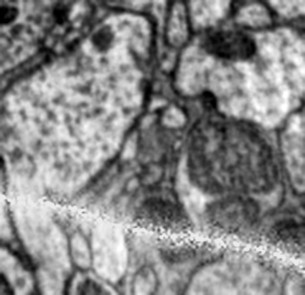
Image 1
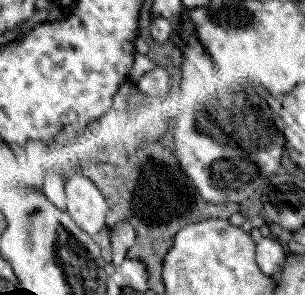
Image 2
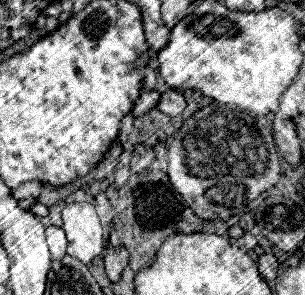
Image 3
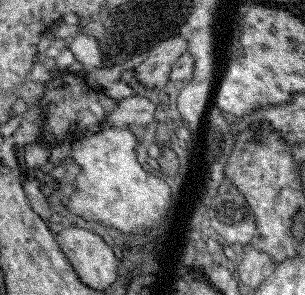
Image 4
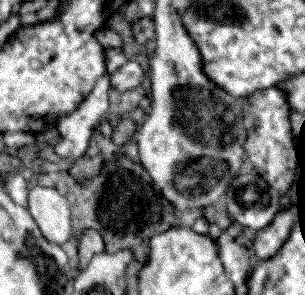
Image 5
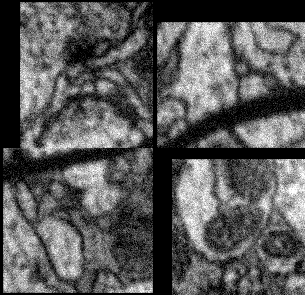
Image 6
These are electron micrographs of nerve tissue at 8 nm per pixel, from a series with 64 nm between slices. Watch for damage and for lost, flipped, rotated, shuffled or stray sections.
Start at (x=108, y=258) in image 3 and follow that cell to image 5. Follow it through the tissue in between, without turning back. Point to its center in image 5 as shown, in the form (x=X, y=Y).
(x=91, y=244)

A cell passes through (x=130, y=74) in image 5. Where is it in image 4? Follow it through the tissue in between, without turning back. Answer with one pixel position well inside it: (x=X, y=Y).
(x=133, y=110)

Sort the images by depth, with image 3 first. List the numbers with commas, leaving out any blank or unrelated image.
3, 1, 2, 5, 6, 4

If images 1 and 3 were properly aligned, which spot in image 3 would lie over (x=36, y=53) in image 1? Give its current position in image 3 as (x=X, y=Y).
(x=28, y=38)

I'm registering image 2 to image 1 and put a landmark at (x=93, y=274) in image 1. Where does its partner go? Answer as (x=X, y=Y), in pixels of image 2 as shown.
(x=71, y=221)

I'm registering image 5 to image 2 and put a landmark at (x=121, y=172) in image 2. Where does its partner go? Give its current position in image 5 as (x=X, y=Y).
(x=86, y=176)

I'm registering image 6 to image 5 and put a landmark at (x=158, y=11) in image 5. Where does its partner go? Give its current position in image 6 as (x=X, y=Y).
(x=194, y=112)

